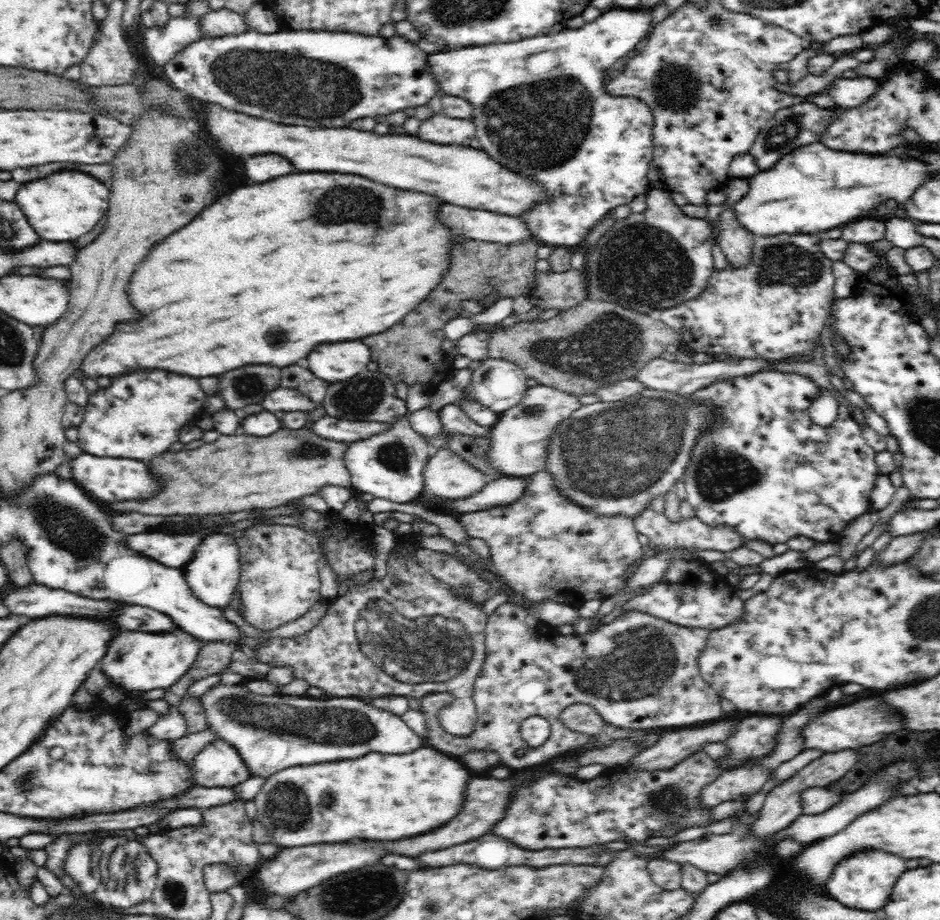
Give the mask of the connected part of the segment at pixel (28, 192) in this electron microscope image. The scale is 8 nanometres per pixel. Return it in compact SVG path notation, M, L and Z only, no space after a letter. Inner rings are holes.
M66 170L50 174L48 178L36 182L22 184L15 196L15 202L41 238L52 242L68 242L76 241L100 222L100 218L106 214L108 192L110 190L96 178L84 172Z

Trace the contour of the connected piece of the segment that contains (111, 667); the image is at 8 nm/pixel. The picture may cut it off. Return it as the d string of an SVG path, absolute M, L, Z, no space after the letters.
M177 627L166 634L148 632L120 632L110 642L108 652L100 660L100 668L109 682L130 692L131 690L156 690L171 687L185 676L200 654L203 641Z

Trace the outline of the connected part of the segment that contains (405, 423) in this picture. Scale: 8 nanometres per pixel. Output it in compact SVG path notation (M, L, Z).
M415 384L408 390L408 414L404 414L392 423L392 428L384 434L349 443L346 451L346 468L352 477L353 490L356 493L372 494L372 497L385 498L396 504L412 502L425 492L424 470L432 454L429 443L421 438L409 424L408 416L432 405L427 392L421 384Z

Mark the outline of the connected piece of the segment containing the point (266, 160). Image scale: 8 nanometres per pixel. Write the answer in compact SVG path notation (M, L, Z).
M260 154L260 156L250 156L244 160L246 164L246 176L250 176L256 182L272 180L278 176L286 176L294 172L294 166L276 154Z

